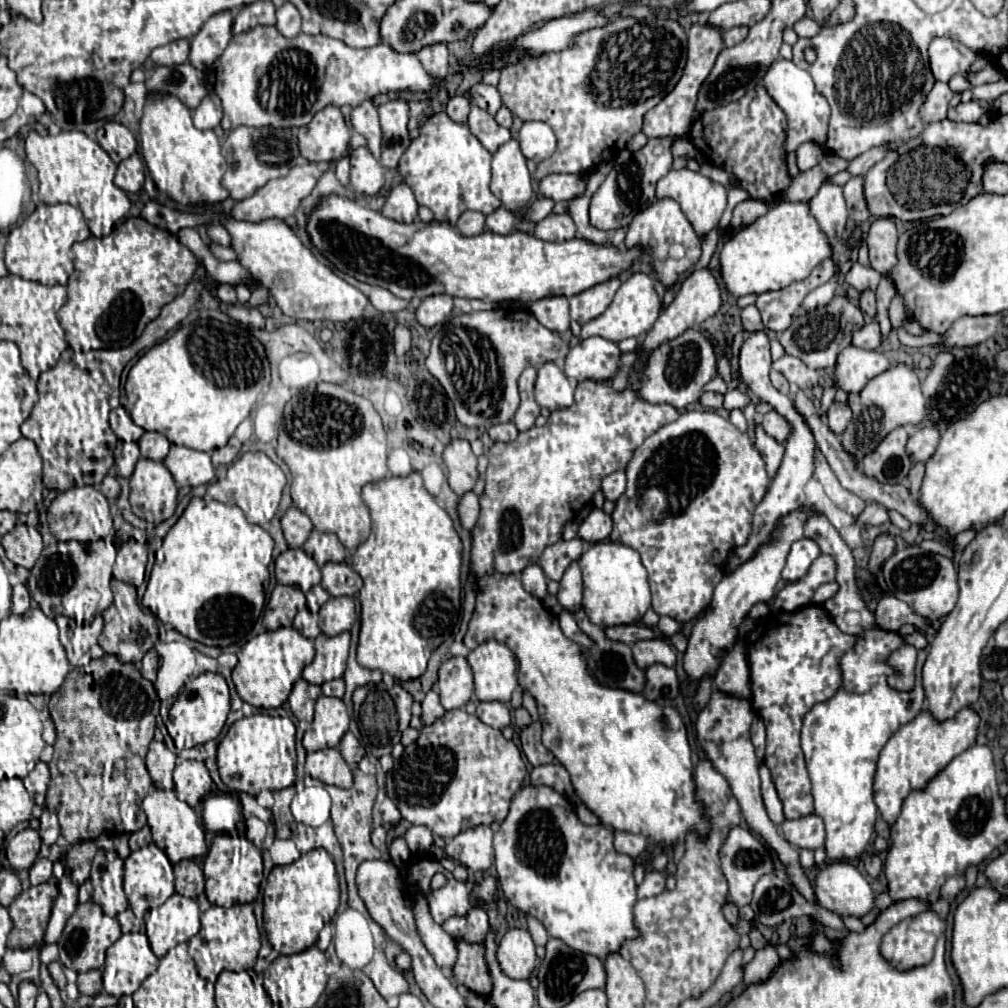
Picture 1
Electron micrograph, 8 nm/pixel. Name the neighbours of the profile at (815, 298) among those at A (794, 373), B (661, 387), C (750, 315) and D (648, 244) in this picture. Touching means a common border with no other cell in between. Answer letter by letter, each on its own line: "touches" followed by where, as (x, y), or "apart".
A: apart
B: apart
C: apart
D: apart

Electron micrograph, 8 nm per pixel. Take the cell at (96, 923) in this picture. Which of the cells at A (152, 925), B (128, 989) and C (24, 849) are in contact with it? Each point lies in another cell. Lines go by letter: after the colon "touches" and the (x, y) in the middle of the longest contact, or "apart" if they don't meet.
A: apart
B: touches (109, 947)
C: apart

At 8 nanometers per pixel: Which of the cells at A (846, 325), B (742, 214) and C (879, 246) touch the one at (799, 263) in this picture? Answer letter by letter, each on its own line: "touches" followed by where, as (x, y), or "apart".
A: apart
B: touches (752, 221)
C: apart

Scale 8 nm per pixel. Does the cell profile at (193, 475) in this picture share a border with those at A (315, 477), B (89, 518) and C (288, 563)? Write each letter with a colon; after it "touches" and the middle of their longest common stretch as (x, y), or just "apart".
A: apart
B: apart
C: apart

